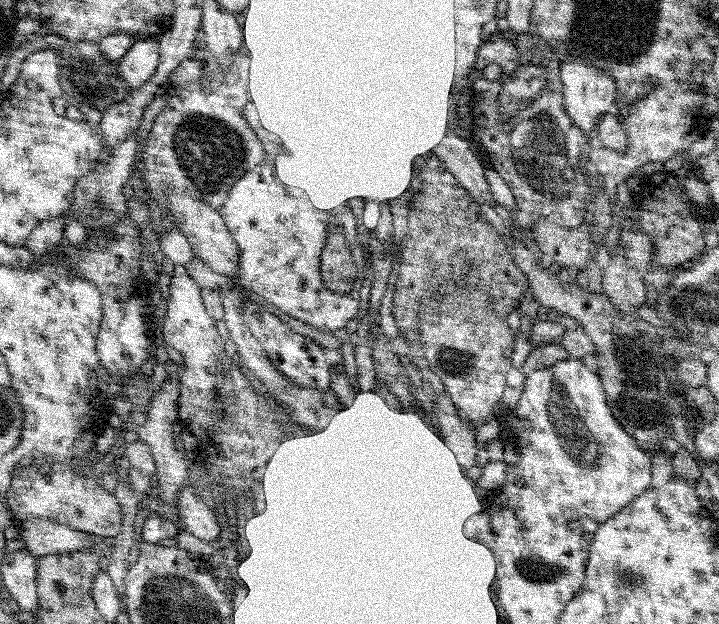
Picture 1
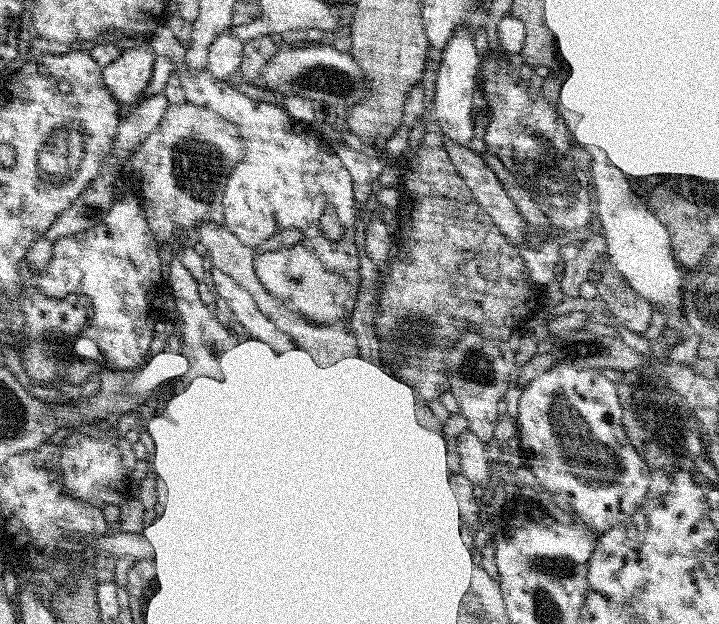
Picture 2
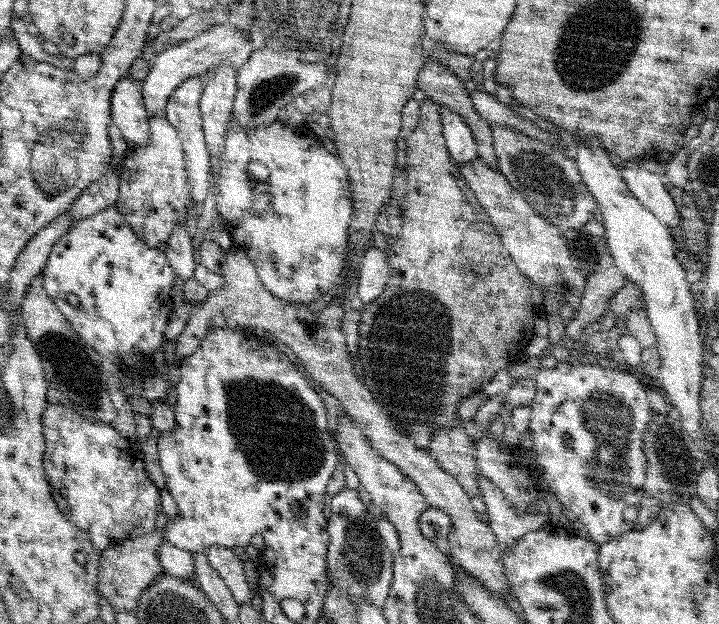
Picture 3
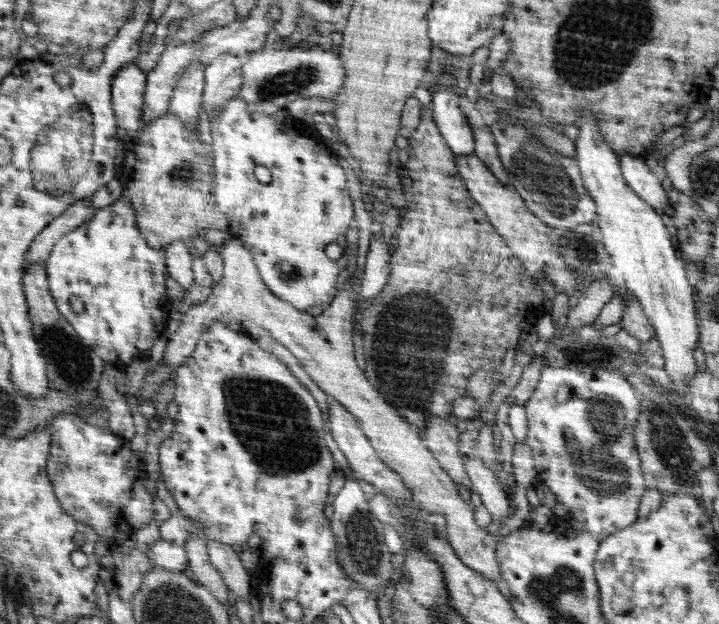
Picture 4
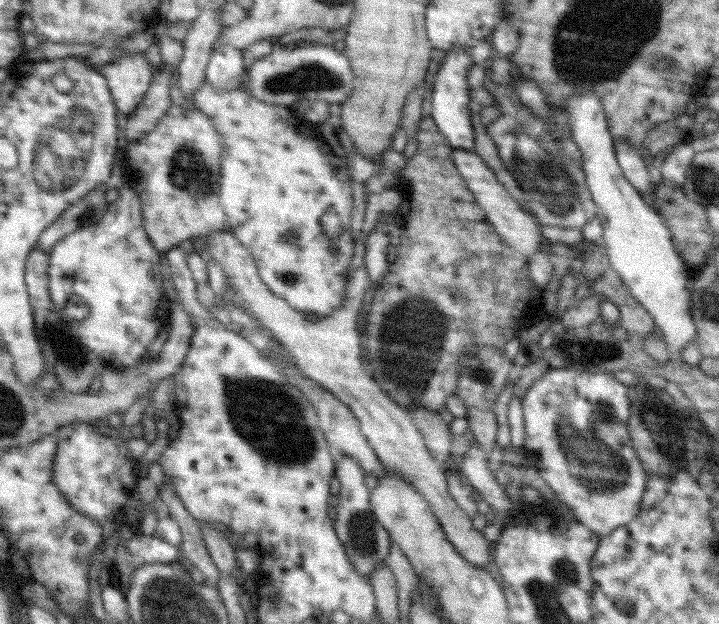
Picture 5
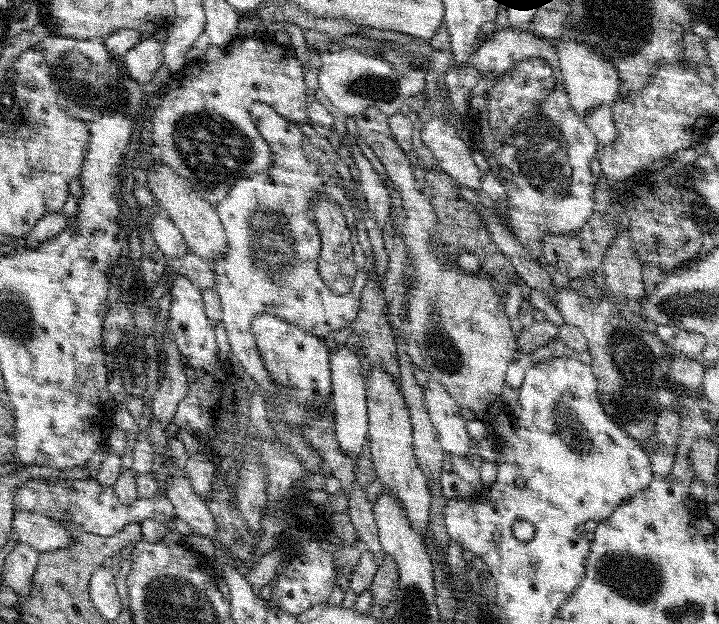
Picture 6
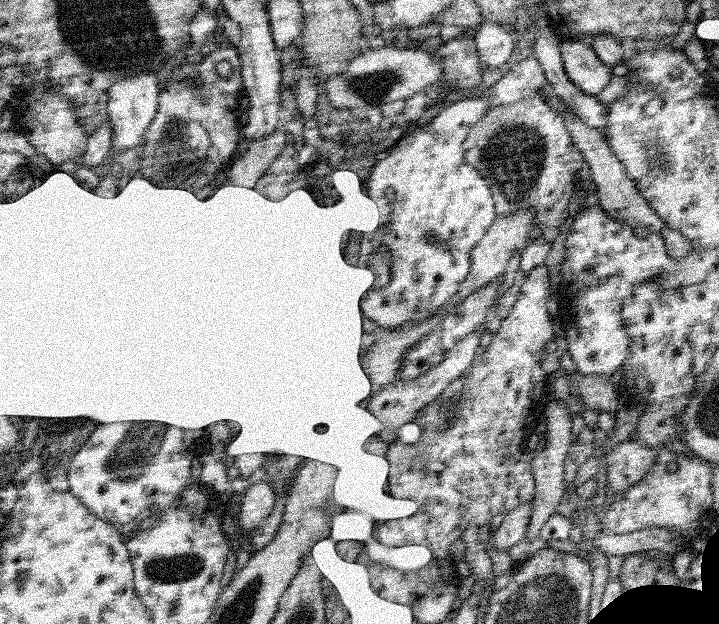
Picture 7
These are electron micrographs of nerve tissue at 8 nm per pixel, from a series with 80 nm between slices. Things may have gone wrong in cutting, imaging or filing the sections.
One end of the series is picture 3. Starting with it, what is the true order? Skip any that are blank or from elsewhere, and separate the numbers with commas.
3, 4, 5, 2, 7, 1, 6

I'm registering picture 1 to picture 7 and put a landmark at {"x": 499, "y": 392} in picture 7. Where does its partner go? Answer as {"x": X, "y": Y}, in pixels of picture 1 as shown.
{"x": 219, "y": 392}

